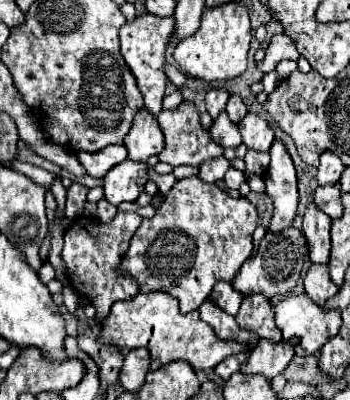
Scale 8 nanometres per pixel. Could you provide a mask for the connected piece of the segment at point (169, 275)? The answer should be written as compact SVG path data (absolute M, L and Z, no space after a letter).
M198 177L176 181L152 219L136 229L122 269L136 277L140 291L164 291L180 301L180 311L198 309L216 281L232 281L250 257L252 233L258 227L256 207L246 197L230 197Z

